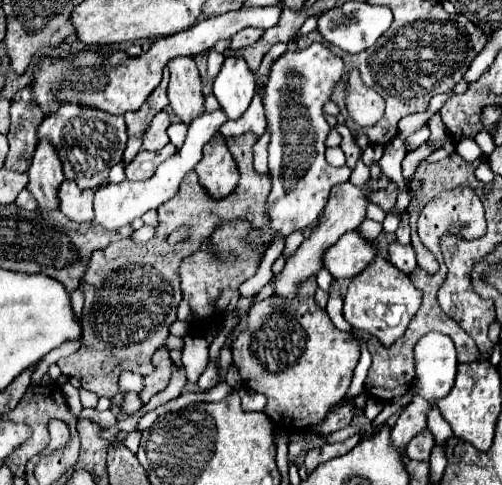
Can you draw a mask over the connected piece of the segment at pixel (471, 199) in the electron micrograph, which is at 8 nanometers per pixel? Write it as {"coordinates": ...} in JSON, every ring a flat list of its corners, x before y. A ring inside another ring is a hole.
{"coordinates":[[459,187,459,189,451,189,451,191,445,191,441,195,437,195,435,199,431,199,423,211,421,211,421,217,419,217,419,223,417,223,417,229,419,229,419,237,423,241,423,245,435,255,439,257,441,249,439,249,439,243,441,243,441,237,445,237,447,233,461,233,463,239,467,237,483,237,485,235,485,217,483,217,483,205,479,201,479,197,467,189,467,187],[461,223,467,223,467,229,461,229]]}

